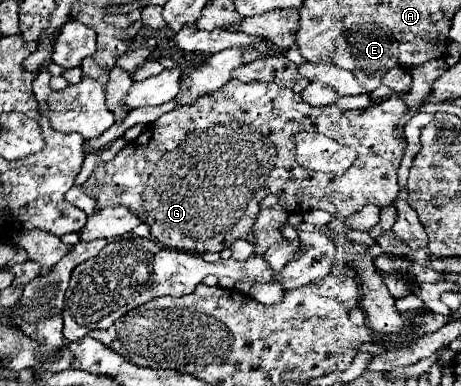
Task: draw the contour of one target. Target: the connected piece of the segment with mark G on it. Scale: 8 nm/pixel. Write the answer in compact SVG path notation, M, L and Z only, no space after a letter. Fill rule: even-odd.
M229 80L219 92L201 96L199 102L179 106L153 124L147 124L141 136L129 142L115 154L113 160L101 162L97 170L85 182L85 192L97 198L97 210L107 206L131 208L151 230L151 236L165 248L185 250L193 254L223 252L235 240L247 238L251 226L259 214L259 202L267 194L275 194L279 204L291 214L303 214L319 208L329 210L335 218L345 220L365 204L379 208L391 204L397 198L397 168L407 148L407 140L399 136L397 122L407 116L409 106L403 94L393 94L365 110L343 110L339 104L311 106L301 100L301 94L273 84L273 82L239 82ZM301 130L319 130L337 142L343 142L357 150L353 166L335 178L327 174L313 174L295 164L295 136Z

